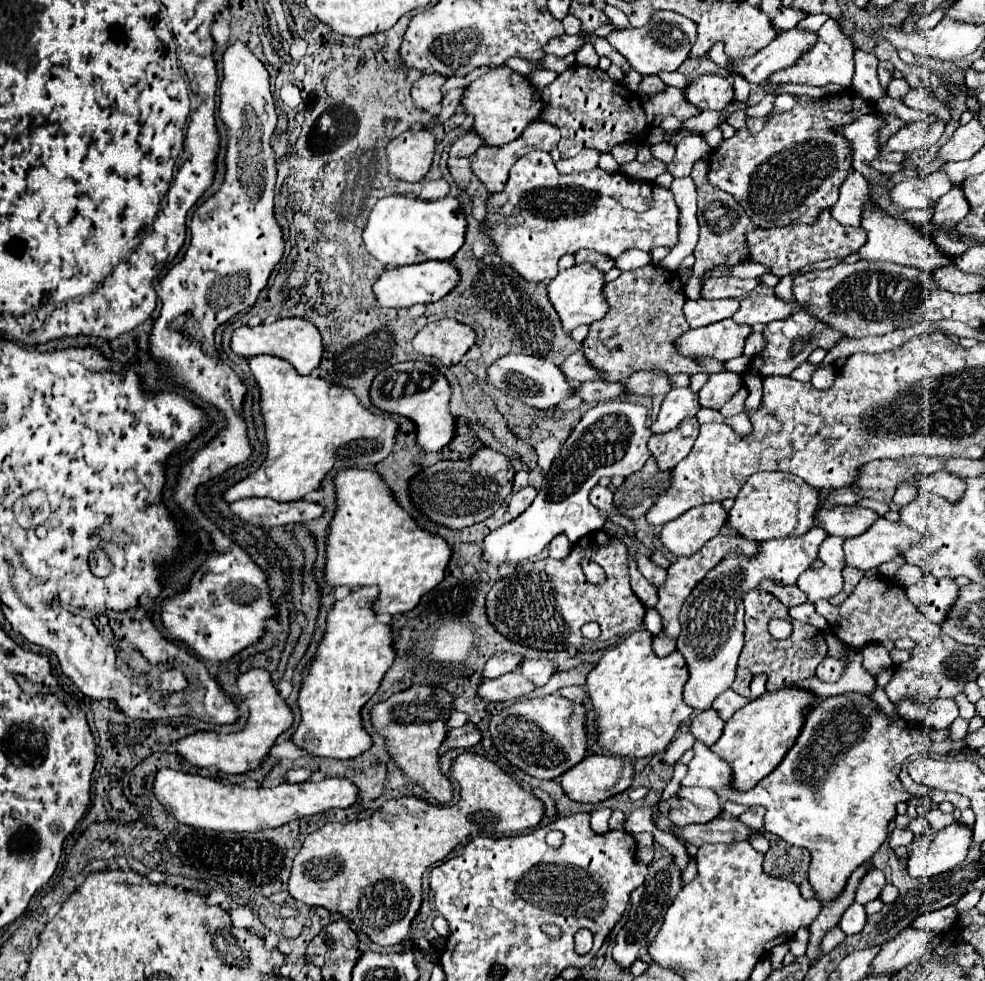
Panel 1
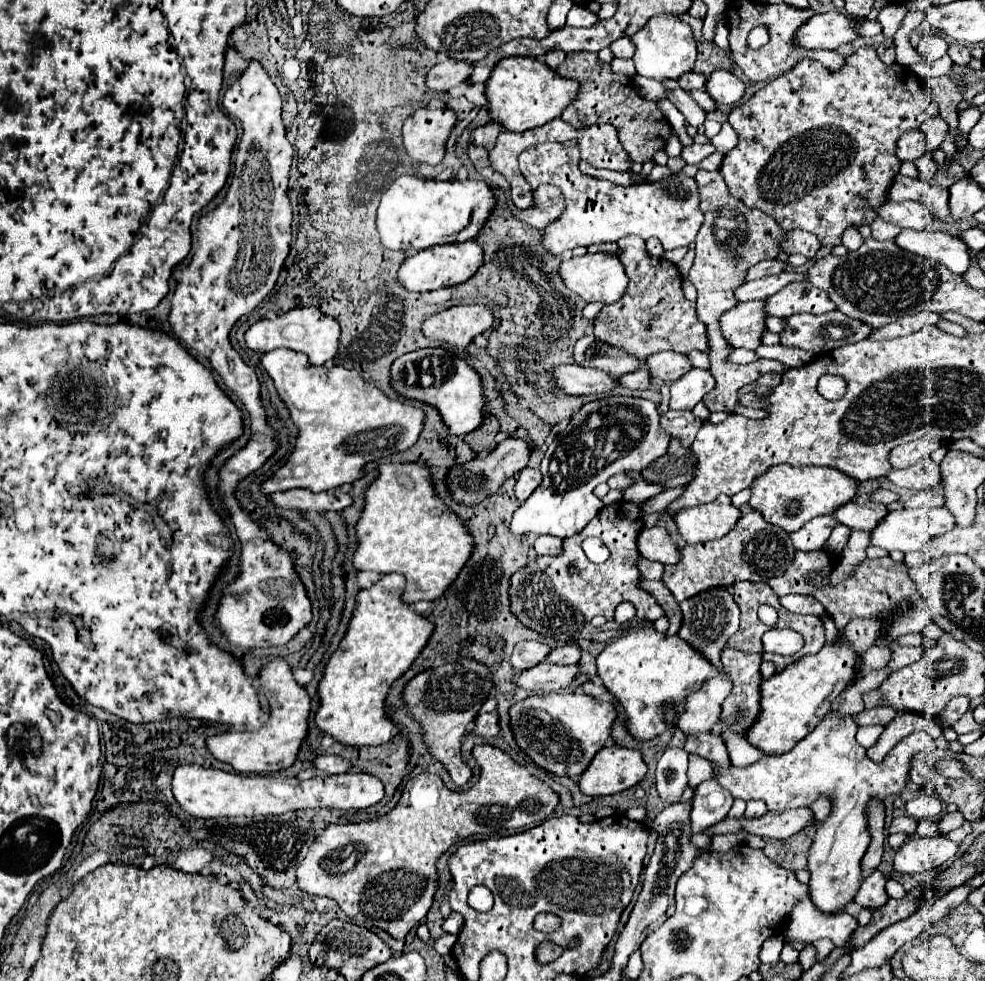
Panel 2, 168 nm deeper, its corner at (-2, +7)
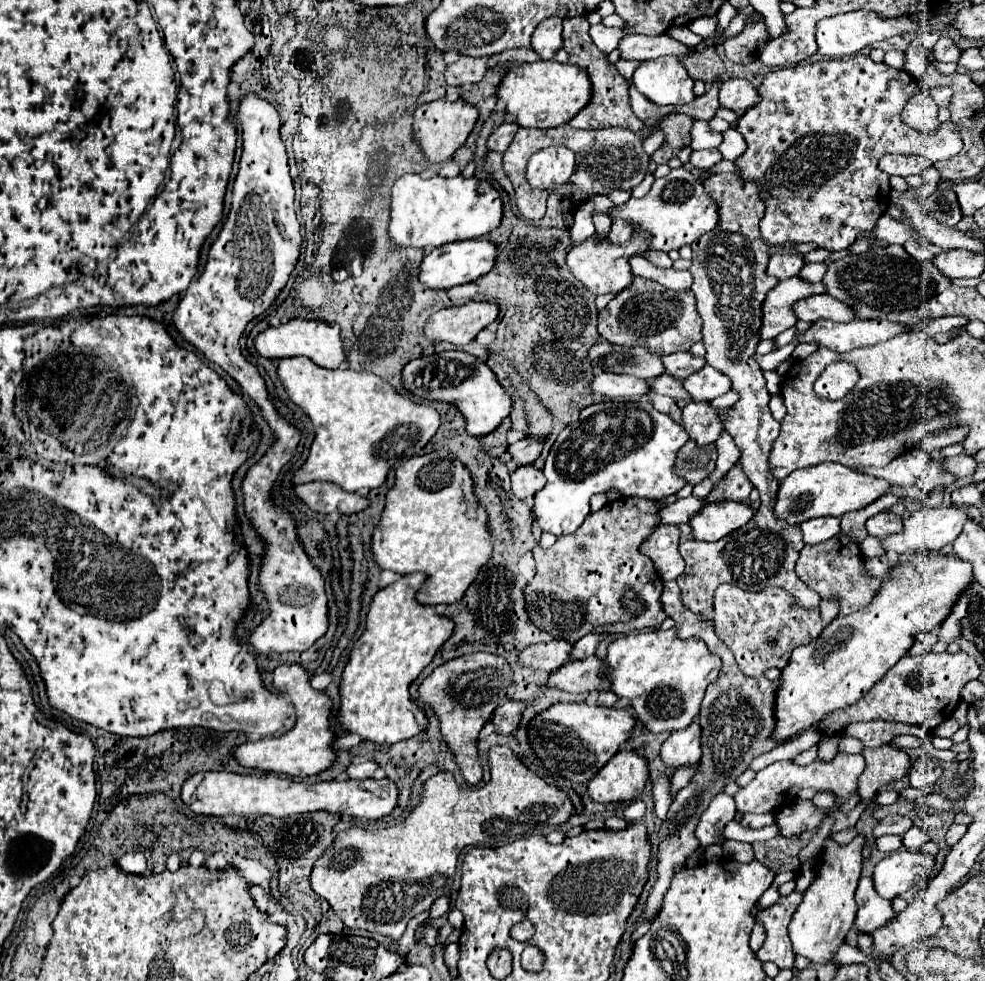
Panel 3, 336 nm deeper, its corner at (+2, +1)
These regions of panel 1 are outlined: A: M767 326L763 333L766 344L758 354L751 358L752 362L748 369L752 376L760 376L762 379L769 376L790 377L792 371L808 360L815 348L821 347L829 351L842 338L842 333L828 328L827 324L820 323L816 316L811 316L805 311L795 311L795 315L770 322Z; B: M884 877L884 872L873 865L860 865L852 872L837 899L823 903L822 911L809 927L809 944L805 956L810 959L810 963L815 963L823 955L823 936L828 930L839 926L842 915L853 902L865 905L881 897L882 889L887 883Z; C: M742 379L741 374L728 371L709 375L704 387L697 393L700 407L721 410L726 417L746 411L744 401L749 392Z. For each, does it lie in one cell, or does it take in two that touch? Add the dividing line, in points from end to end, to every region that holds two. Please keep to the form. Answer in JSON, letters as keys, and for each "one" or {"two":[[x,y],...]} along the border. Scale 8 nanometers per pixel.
{"A":"one","B":{"two":[[870,864],[857,883],[854,893],[855,901]]},"C":{"two":[[743,385],[721,406],[721,409]]}}

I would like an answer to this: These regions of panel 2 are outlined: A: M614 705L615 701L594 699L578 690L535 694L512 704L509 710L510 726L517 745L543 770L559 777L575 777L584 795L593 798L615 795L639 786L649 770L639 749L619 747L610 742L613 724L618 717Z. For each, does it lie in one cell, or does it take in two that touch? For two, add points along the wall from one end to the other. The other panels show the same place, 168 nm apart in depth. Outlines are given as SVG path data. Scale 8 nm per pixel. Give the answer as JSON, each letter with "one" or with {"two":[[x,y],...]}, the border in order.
{"A":{"two":[[610,742],[591,759],[585,770],[576,779]]}}

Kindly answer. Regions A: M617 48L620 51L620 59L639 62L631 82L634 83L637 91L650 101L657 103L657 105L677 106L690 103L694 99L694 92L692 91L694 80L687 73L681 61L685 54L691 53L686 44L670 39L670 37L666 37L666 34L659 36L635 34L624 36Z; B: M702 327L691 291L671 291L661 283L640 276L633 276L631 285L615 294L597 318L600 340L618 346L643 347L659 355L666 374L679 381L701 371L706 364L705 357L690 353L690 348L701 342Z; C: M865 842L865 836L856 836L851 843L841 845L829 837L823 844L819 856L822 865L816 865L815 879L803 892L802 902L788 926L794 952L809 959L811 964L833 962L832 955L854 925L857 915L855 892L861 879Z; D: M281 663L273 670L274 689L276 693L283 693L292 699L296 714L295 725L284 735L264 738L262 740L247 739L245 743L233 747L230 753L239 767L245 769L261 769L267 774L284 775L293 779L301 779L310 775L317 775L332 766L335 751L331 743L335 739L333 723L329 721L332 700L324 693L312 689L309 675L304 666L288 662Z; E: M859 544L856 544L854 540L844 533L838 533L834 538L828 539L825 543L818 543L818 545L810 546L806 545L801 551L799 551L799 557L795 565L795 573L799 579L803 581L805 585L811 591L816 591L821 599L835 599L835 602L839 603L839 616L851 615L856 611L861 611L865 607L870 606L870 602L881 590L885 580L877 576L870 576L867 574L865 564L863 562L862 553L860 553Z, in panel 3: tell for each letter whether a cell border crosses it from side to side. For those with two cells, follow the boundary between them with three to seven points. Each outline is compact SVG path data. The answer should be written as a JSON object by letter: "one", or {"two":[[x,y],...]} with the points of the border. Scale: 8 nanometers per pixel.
{"A":{"two":[[681,57],[678,54],[671,53],[647,58],[639,62]]},"B":{"two":[[689,351],[671,352],[660,357]]},"C":"one","D":"one","E":"one"}

